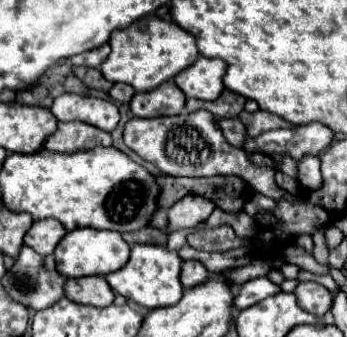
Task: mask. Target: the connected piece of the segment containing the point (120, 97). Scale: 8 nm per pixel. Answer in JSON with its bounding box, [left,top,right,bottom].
[109,83,135,103]

